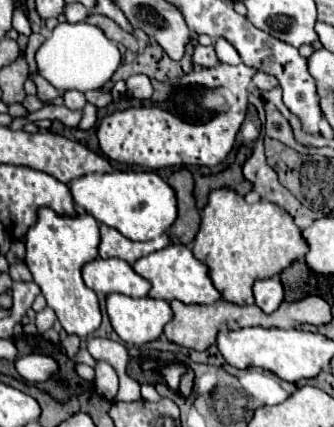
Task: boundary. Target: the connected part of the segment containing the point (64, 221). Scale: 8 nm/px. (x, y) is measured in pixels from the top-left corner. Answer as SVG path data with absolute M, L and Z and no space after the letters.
M44 207L38 211L38 223L34 227L30 227L30 231L26 235L26 265L34 277L34 283L40 287L42 295L46 297L48 307L56 313L62 329L68 335L78 335L80 339L94 333L102 323L102 311L100 311L98 297L82 281L82 267L88 261L94 261L98 257L98 245L100 245L98 221L84 211L80 211L76 217L58 217L52 209Z

